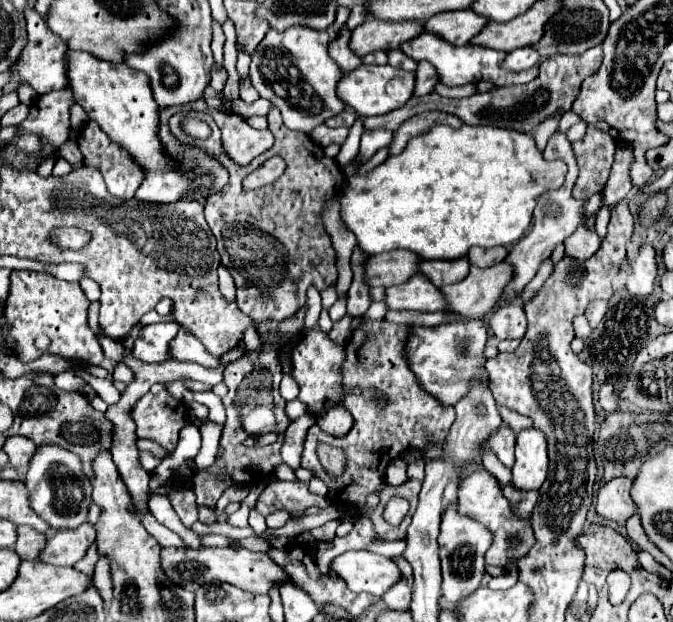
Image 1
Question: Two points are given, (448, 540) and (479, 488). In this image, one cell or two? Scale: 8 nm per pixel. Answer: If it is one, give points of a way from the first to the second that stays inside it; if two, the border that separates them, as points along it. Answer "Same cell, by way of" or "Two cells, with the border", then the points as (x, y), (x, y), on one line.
Two cells, with the border (457, 500), (459, 511), (462, 514), (475, 521), (479, 521), (479, 523), (483, 523), (483, 525), (486, 525), (491, 530), (493, 543)

